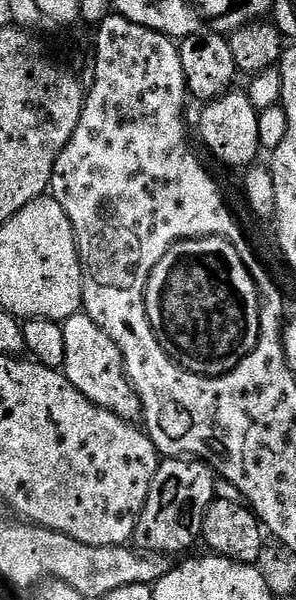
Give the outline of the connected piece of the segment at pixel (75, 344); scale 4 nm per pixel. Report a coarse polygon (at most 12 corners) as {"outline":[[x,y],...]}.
{"outline":[[84,312],[61,323],[66,378],[127,420],[142,405],[120,350]]}

